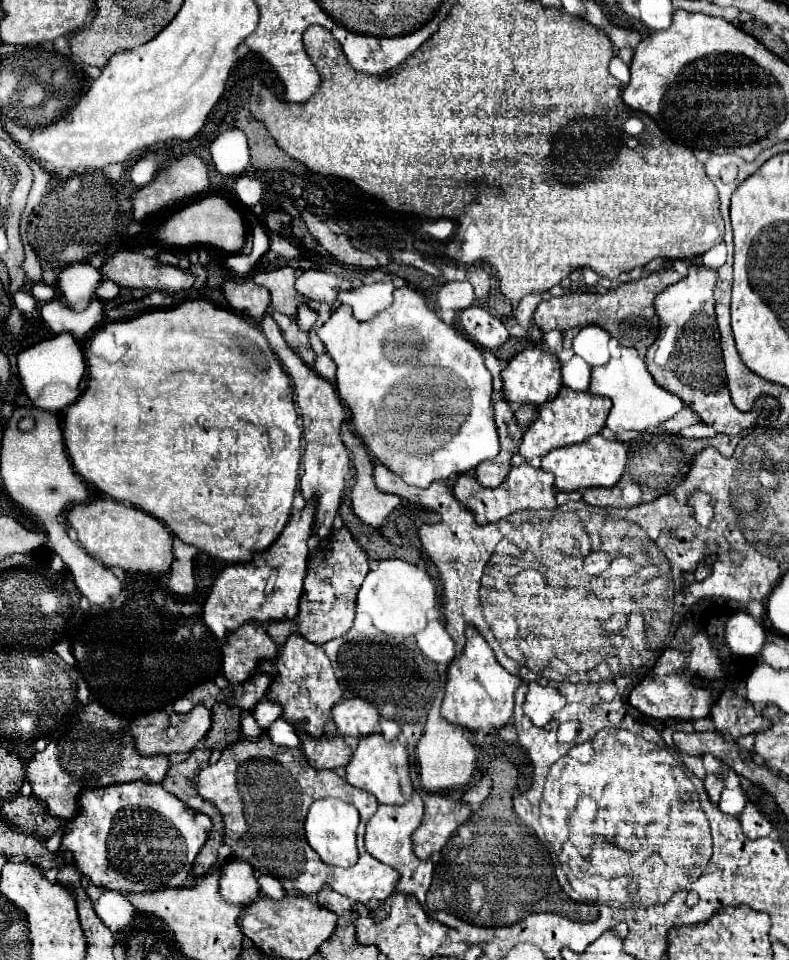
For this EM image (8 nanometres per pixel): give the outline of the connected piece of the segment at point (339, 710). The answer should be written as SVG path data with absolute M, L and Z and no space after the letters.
M360 697L340 699L332 709L332 719L338 731L342 735L352 737L364 737L376 731L378 717L380 717L378 709Z

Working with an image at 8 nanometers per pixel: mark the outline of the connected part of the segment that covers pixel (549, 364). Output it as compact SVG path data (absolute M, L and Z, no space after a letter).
M542 347L524 349L522 353L514 355L508 361L506 369L502 371L502 379L504 379L502 393L506 401L542 405L544 401L550 401L552 397L556 397L556 393L562 387L562 363L556 355L552 355L550 351L544 351Z

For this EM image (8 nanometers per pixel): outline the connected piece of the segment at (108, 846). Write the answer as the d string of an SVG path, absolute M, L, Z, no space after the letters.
M122 783L104 789L84 789L80 813L68 821L60 851L70 851L82 875L98 887L120 893L142 893L182 887L194 857L204 845L212 821L186 807L158 783Z

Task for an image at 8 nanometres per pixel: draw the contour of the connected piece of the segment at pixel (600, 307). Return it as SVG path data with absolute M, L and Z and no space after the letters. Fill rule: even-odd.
M660 269L652 271L648 277L642 277L638 281L620 283L616 289L608 289L604 295L592 295L582 291L568 291L560 297L550 297L548 301L542 301L534 313L534 325L542 331L560 329L568 331L574 327L584 325L598 325L606 329L614 339L618 339L624 347L644 349L652 345L652 341L658 335L658 317L654 313L654 297L666 289L668 285L680 281L682 275L676 269ZM584 301L584 303L582 303Z

